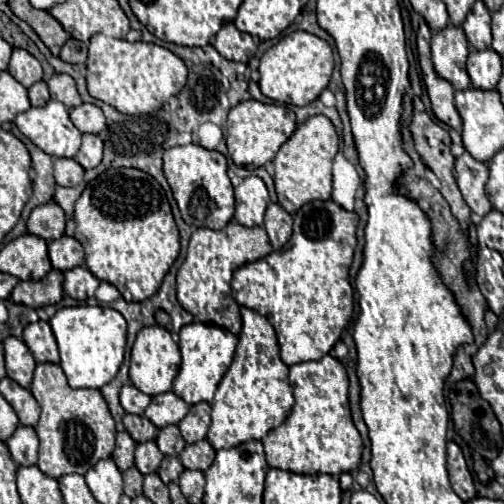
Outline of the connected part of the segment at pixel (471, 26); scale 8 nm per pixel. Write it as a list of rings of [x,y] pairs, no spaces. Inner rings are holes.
[[[477,1],[473,9],[469,11],[463,31],[467,35],[467,41],[475,49],[489,49],[491,47],[491,15],[483,1]]]

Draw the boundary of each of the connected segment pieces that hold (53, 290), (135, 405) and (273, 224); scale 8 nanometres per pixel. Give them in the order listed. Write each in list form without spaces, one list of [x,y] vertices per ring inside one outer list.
[[[51,269],[39,281],[19,281],[11,293],[11,299],[33,309],[59,303],[63,299],[63,271]]]
[[[123,385],[119,399],[121,399],[123,409],[127,413],[133,413],[133,415],[141,415],[147,409],[149,401],[151,401],[151,397],[145,395],[145,393],[141,393],[135,385]]]
[[[271,203],[265,211],[265,229],[269,233],[273,249],[281,249],[289,241],[291,227],[293,217],[279,203]]]

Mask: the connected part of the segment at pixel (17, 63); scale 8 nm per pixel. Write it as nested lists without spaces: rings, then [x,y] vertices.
[[[13,49],[7,71],[11,71],[11,75],[15,79],[19,79],[19,83],[23,83],[25,87],[31,87],[33,83],[41,81],[41,77],[43,77],[41,63],[25,49]]]

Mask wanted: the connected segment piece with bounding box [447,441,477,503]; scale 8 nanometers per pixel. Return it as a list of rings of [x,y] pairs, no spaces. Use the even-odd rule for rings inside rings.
[[[453,441],[447,445],[447,471],[449,471],[449,479],[451,479],[453,491],[465,503],[477,497],[475,485],[473,485],[473,477],[471,477],[471,473],[467,469],[467,463],[463,459],[463,453],[461,453],[459,445],[453,443]]]

